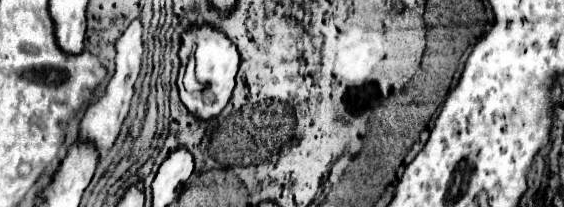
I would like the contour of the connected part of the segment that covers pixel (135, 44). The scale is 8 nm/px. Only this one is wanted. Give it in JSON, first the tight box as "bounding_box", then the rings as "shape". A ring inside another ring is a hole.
{"bounding_box":[79,21,143,153],"shape":[[[133,21],[127,31],[117,39],[115,43],[115,49],[117,49],[117,55],[115,55],[115,73],[105,89],[105,95],[99,97],[95,103],[91,103],[81,119],[81,131],[79,131],[79,137],[81,139],[89,139],[101,153],[109,151],[111,145],[115,143],[119,131],[121,131],[121,125],[129,113],[129,103],[131,103],[131,97],[133,97],[133,85],[137,81],[137,75],[139,75],[139,67],[141,67],[141,55],[143,55],[143,39],[141,39],[141,21]]]}

